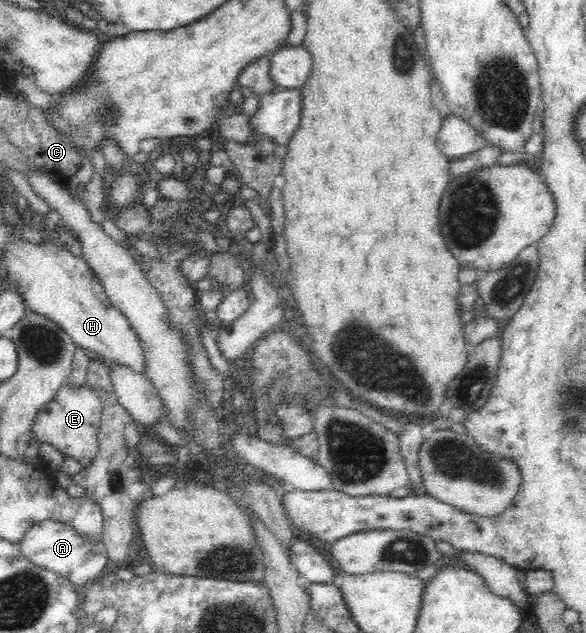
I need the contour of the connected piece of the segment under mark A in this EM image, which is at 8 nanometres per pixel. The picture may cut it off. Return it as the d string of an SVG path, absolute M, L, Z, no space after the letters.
M46 519L36 523L21 540L22 552L32 563L36 566L51 570L60 576L66 577L77 589L82 590L87 584L94 582L102 570L108 564L108 549L104 545L101 537L94 539L94 537L84 535L84 533L76 531L76 527L70 523L60 522L59 520Z

